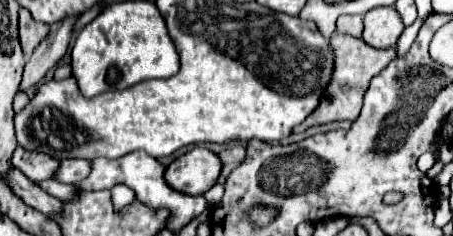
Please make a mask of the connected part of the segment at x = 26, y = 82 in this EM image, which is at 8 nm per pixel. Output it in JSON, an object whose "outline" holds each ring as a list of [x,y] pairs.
{"outline":[[[75,17],[73,19],[63,19],[61,23],[53,23],[49,35],[43,39],[43,43],[33,51],[29,57],[23,79],[19,85],[19,91],[25,93],[27,89],[39,85],[39,81],[47,75],[47,71],[57,65],[57,61],[65,55],[69,39],[71,39],[71,29],[73,29]]]}

